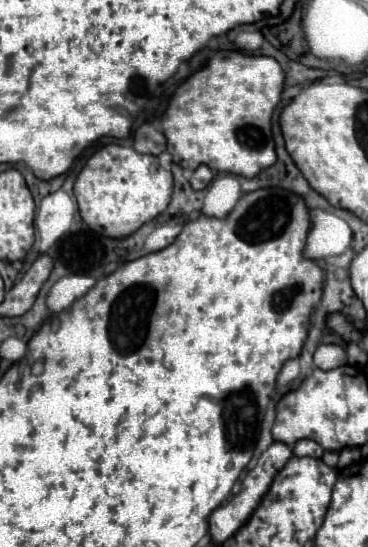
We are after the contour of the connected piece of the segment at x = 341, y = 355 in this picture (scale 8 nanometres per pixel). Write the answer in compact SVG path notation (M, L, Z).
M321 344L313 354L313 362L321 370L333 370L341 364L347 364L347 354L337 344Z

